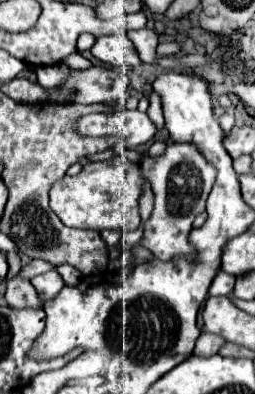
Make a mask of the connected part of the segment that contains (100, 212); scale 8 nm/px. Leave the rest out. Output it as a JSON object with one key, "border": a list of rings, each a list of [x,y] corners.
{"border":[[[98,161],[84,165],[76,177],[64,177],[50,189],[52,211],[74,229],[136,229],[140,225],[138,199],[142,195],[142,177],[136,163],[130,161]]]}

